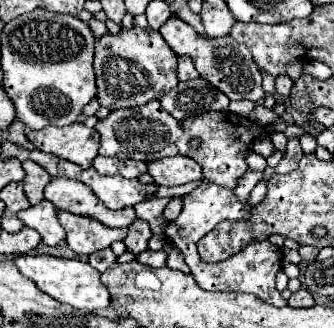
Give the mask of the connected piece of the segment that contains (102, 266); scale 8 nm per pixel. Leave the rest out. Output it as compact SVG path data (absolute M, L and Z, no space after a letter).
M105 248L105 250L101 250L101 252L95 252L95 254L91 254L89 256L89 264L93 266L93 268L97 268L99 272L105 272L111 264L115 264L117 262L117 256L111 252L111 248Z

